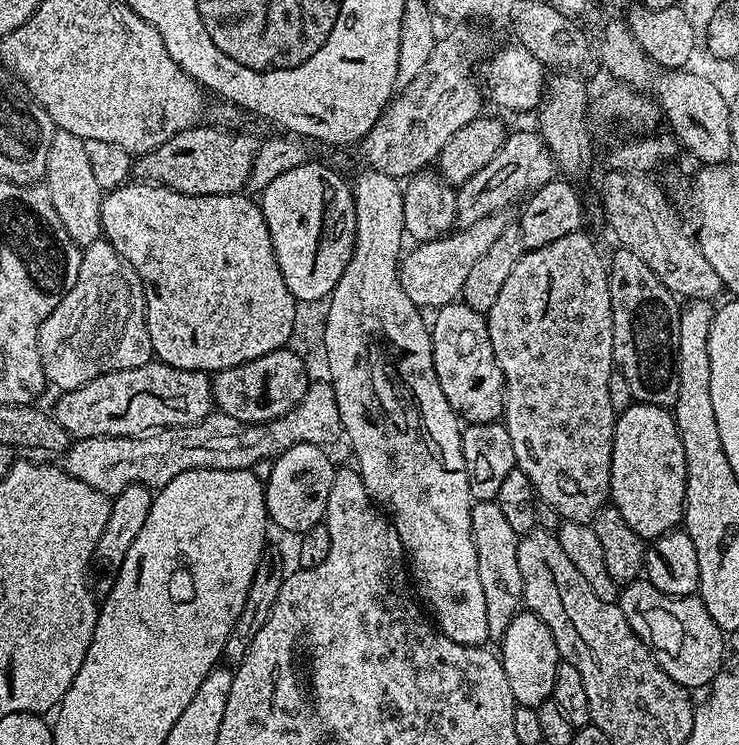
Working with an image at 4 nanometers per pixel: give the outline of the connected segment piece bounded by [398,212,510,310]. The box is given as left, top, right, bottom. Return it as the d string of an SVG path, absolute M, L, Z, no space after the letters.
M495 212L474 222L474 226L460 228L447 236L441 236L439 240L425 240L412 246L416 248L409 247L403 253L398 267L402 290L406 290L410 302L414 302L421 310L435 310L457 303L471 268L478 263L478 258L482 258L482 254L486 254L486 250L490 250L490 246L494 246L502 230L510 226L510 220L506 217L504 212Z

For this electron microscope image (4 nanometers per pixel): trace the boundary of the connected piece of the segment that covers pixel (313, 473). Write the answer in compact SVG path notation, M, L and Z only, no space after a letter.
M318 444L290 446L281 456L271 461L268 480L263 481L264 501L269 521L284 532L299 534L310 526L321 523L326 514L326 502L330 498L330 486L334 483L337 465Z

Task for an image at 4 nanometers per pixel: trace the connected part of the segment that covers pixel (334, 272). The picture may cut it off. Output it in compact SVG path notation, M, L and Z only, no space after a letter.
M309 162L294 170L286 170L286 174L278 174L278 178L270 182L270 186L262 189L261 196L264 197L259 197L258 203L270 230L270 242L274 246L282 278L286 278L286 286L290 286L293 298L297 302L304 302L323 301L331 296L356 245L356 211L349 181L344 181L334 169L327 168L324 164Z

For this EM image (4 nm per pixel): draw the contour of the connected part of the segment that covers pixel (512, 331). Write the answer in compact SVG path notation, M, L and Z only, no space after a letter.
M581 230L571 232L541 248L525 251L514 270L510 270L510 278L502 285L502 290L495 300L494 306L486 314L490 330L490 346L494 346L494 358L498 358L498 366L504 375L504 415L502 423L510 434L510 443L514 446L516 467L521 468L530 478L532 489L537 497L544 500L560 515L561 521L573 520L583 524L595 520L600 509L609 503L610 490L610 458L614 442L614 426L618 412L610 404L607 382L614 371L612 362L612 347L614 346L614 326L612 325L612 307L610 306L610 286L608 285L609 265L600 257L596 244Z

